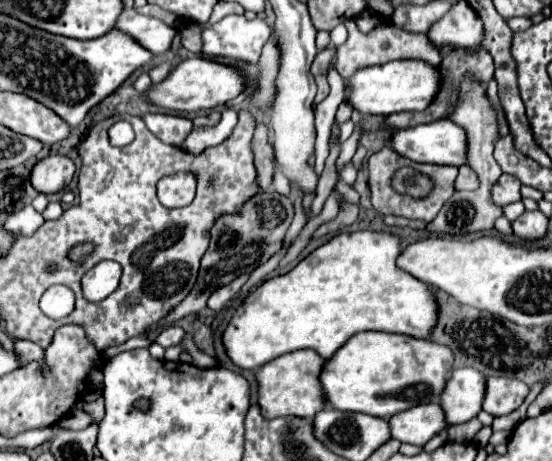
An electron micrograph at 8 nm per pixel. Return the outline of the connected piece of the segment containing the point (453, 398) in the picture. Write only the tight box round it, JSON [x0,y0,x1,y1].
[440,368,486,424]

